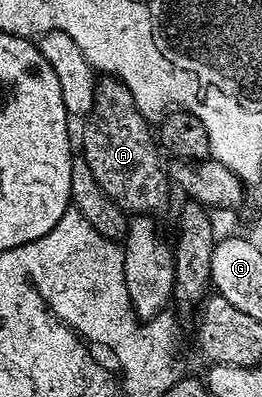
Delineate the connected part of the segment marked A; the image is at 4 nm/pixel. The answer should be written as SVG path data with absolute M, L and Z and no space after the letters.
M103 75L96 86L92 110L83 124L86 125L82 128L80 156L88 162L88 170L92 170L104 194L108 194L108 198L118 203L127 214L160 211L170 196L172 184L167 169L166 172L162 169L155 133L146 125L149 124L147 117L136 106L128 88L113 76Z

